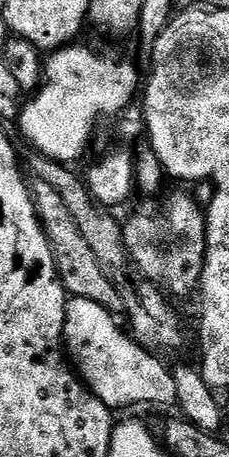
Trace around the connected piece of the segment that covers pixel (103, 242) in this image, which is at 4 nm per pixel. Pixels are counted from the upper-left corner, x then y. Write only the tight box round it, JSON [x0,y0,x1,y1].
[27,153,186,352]

